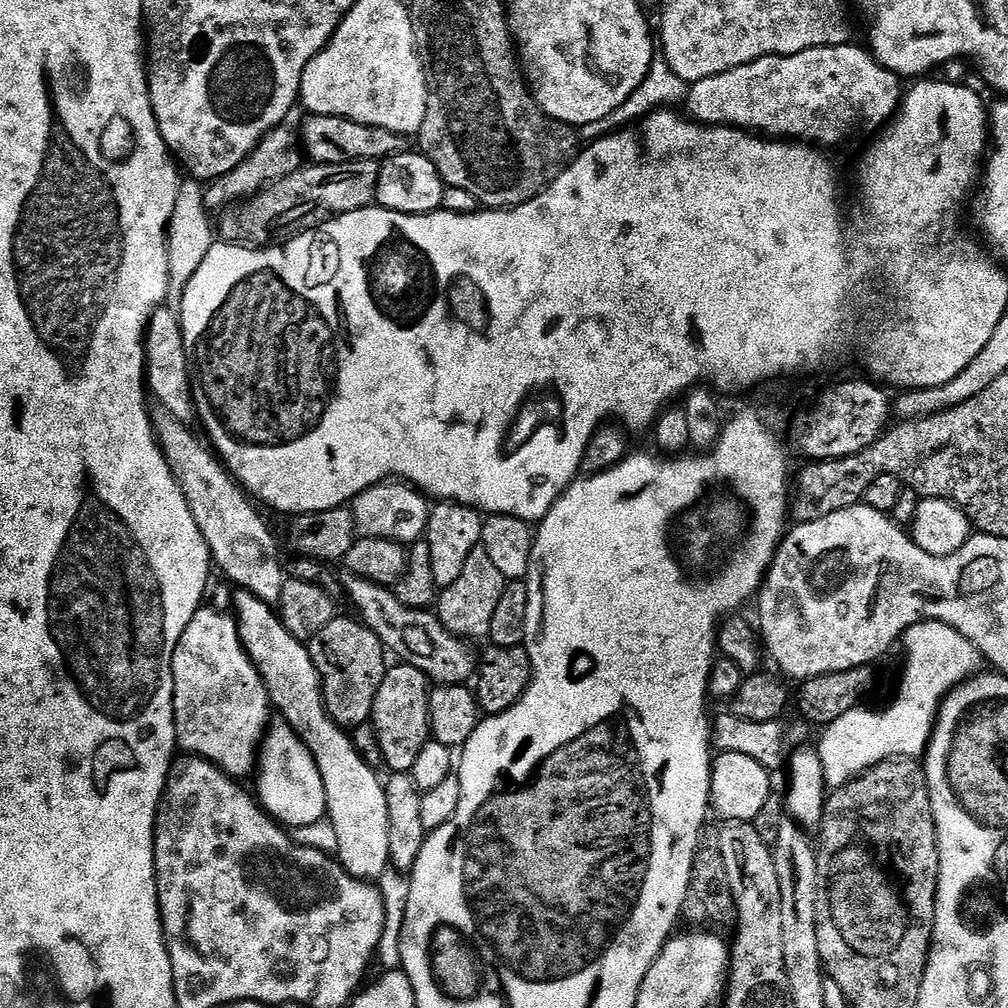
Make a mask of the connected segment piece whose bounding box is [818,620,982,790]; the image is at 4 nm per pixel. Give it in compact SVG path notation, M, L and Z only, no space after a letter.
M921 620L905 630L903 644L904 673L892 705L889 708L861 706L823 725L818 751L829 789L846 786L866 770L887 760L923 757L928 751L940 703L952 689L981 671L982 657L978 649L961 632L954 630L954 626L946 626L946 622Z

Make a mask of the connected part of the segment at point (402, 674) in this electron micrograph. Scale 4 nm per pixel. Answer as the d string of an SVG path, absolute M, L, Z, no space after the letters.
M400 662L397 668L389 667L382 678L382 686L378 686L378 694L374 698L371 724L376 728L377 740L385 755L386 765L393 773L411 773L414 762L425 744L430 739L428 722L428 698L430 681L414 666Z

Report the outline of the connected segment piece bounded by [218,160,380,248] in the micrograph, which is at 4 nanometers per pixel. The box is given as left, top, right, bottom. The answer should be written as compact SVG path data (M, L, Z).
M375 160L301 166L247 202L229 207L220 224L218 222L219 239L250 248L275 246L293 236L319 229L342 214L373 207L379 181L380 164Z

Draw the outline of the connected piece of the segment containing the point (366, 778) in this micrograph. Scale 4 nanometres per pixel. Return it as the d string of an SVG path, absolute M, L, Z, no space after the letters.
M240 590L235 593L234 615L240 626L244 650L268 687L268 699L273 709L281 712L283 721L300 735L323 774L328 794L328 816L340 842L340 863L359 880L379 881L379 876L389 871L392 855L388 799L384 793L385 785L376 777L379 776L377 769L365 762L353 737L329 716L324 705L322 681L308 652L308 644L286 630L273 605L253 593Z

